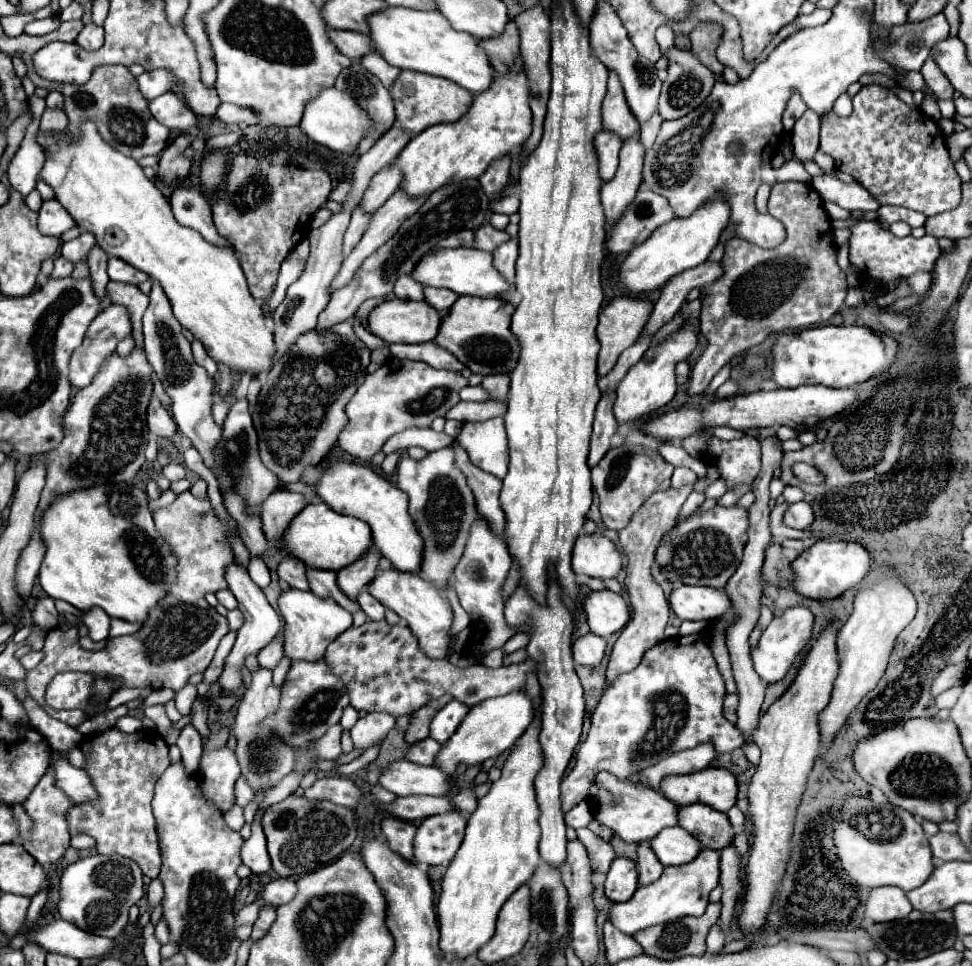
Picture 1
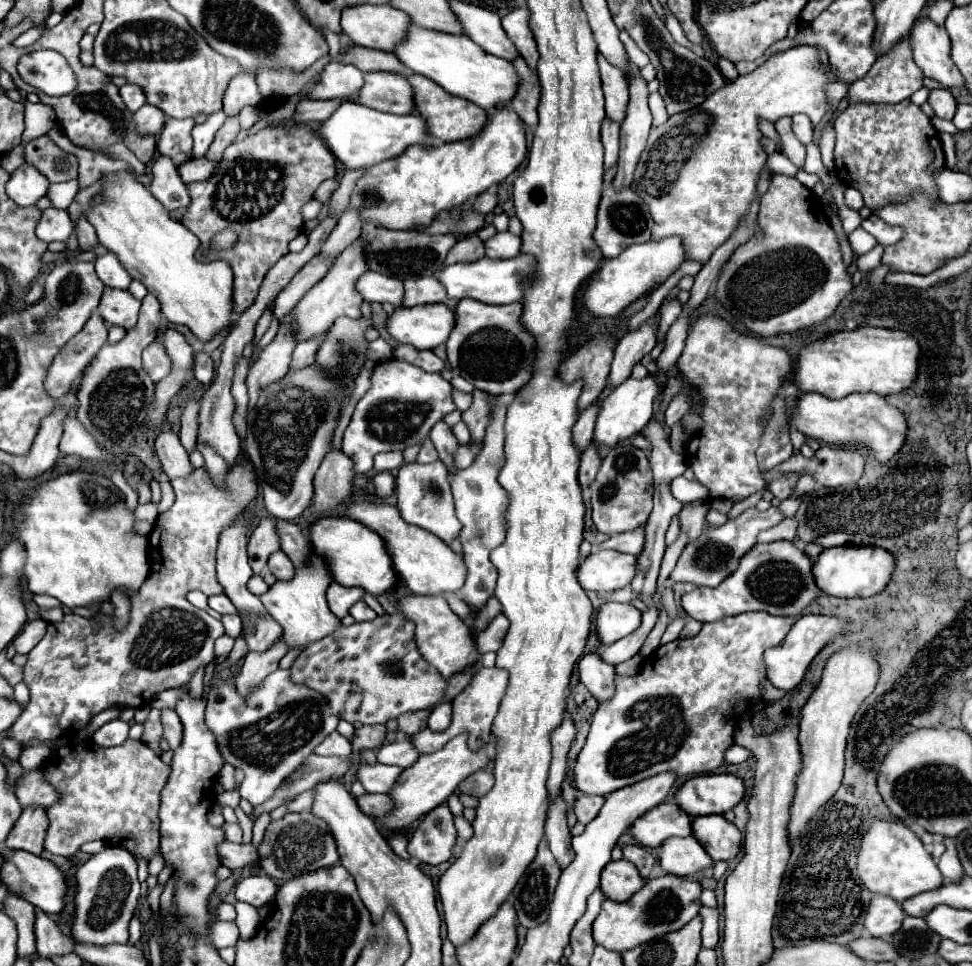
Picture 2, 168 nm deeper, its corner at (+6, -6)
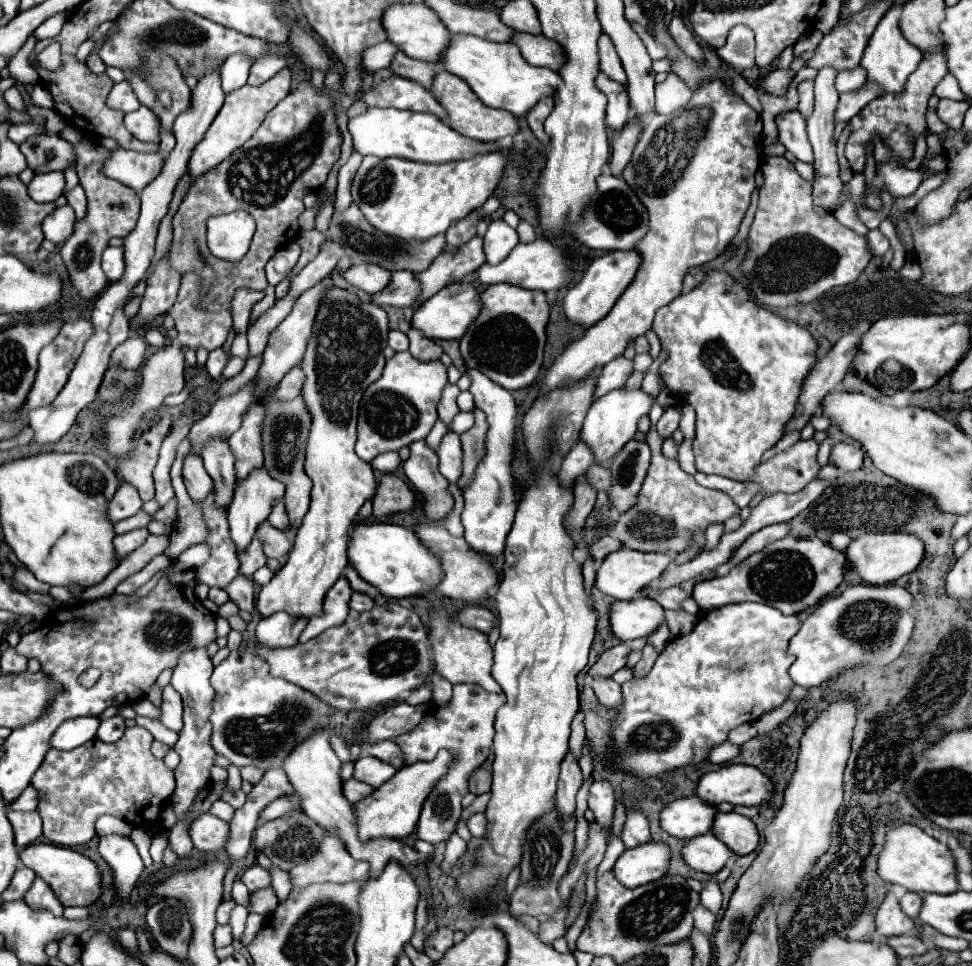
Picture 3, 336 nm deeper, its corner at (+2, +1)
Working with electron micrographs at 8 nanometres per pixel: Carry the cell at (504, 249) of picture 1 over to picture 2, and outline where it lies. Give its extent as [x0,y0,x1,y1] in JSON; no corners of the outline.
[484,231,520,259]

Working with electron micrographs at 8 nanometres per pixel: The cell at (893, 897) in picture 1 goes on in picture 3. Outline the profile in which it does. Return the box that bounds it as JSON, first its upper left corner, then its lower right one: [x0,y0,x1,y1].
[876,892,914,936]

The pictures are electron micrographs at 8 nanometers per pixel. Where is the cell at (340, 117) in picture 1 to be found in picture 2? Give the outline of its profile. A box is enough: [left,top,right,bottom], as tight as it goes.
[320,103,434,169]

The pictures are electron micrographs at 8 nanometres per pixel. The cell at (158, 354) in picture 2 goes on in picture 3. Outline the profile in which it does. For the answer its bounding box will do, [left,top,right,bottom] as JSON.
[112,336,146,368]

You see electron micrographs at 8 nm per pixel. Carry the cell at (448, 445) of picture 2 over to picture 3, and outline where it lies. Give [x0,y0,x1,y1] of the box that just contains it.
[438,384,460,430]

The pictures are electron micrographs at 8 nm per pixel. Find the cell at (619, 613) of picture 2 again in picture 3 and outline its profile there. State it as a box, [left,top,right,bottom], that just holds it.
[610,596,664,642]

